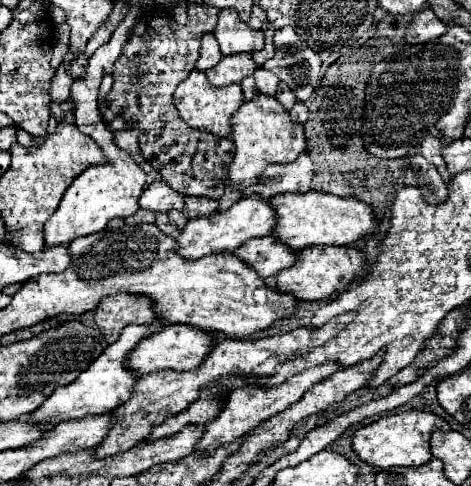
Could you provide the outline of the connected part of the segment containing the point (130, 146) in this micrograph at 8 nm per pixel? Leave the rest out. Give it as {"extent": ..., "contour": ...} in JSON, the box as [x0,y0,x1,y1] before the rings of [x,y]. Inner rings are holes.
{"extent":[111,127,141,159],"contour":[[[131,127],[128,130],[123,131],[111,131],[114,136],[114,142],[119,146],[121,149],[129,152],[129,154],[138,159],[141,157],[140,149],[138,145],[138,138],[139,138],[139,130],[135,127]]]}

